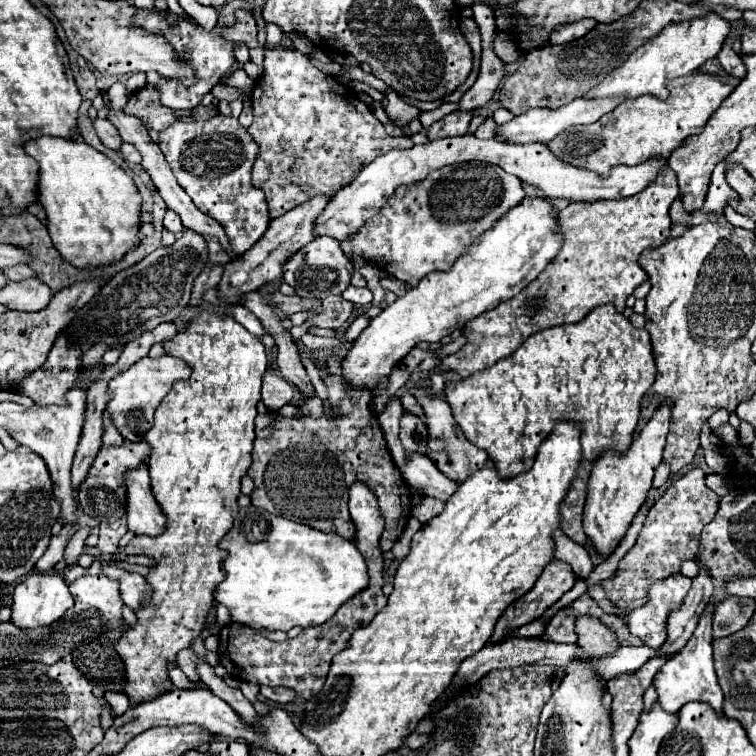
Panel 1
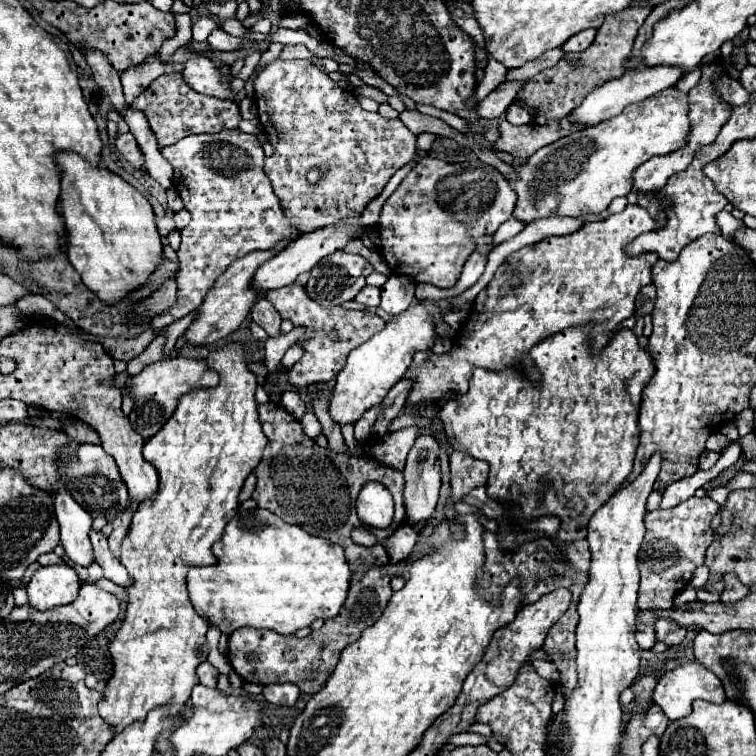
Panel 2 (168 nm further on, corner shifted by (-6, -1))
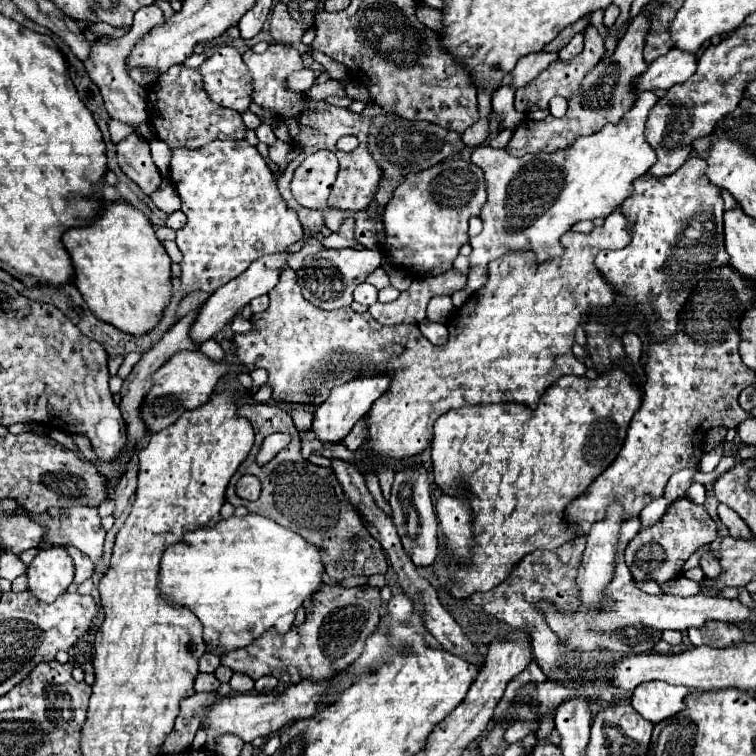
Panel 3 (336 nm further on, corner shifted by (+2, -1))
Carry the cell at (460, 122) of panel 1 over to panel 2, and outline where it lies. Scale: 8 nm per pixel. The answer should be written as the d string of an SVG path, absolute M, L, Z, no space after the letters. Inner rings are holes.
M504 81L484 101L480 101L480 107L476 113L482 119L496 119L496 117L504 115L504 111L516 99L516 93L522 89L522 85L524 85L524 81Z

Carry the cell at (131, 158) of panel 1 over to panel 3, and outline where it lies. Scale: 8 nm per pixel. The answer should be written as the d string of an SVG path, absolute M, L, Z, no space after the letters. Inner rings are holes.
M150 5L150 7L142 7L136 11L136 21L132 23L130 31L120 37L120 39L112 39L112 41L96 41L92 45L92 57L84 63L86 65L86 71L90 75L90 79L100 87L102 95L104 95L104 105L106 105L106 111L112 119L120 121L120 123L126 123L126 125L132 125L132 127L140 127L142 123L146 123L146 109L144 109L144 97L146 97L146 89L140 87L136 81L130 79L128 75L128 67L126 67L126 59L130 55L130 51L134 49L134 45L146 35L150 33L156 25L162 25L164 23L164 15L162 11L156 7L156 5Z

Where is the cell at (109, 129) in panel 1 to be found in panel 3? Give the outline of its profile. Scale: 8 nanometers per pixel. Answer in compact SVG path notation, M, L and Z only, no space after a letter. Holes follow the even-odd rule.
M138 133L128 135L116 145L116 153L118 153L120 169L146 195L152 195L160 187L162 175L150 157L150 147L144 137L140 137Z

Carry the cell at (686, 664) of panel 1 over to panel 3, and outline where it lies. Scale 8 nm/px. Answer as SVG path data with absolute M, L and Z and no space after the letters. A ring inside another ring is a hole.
M664 681L640 683L632 693L632 707L648 721L660 723L680 711L680 701L690 691L682 685L670 685Z

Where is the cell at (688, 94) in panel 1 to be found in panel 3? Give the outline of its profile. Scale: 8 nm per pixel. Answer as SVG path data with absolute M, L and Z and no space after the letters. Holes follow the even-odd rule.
M640 93L634 107L624 113L620 123L608 123L598 133L588 137L578 137L570 147L556 149L552 153L528 153L524 157L512 157L504 149L494 149L490 145L480 145L472 151L470 161L478 165L488 181L488 201L482 211L482 233L470 239L472 253L470 253L470 273L468 283L464 289L452 295L456 307L460 307L476 289L480 289L488 275L488 263L510 249L532 249L538 255L538 261L546 261L548 257L556 257L560 249L560 237L578 221L582 219L596 219L608 217L616 205L624 201L624 197L632 191L634 179L642 177L654 163L656 151L646 139L646 121L648 111L658 103L654 93Z

